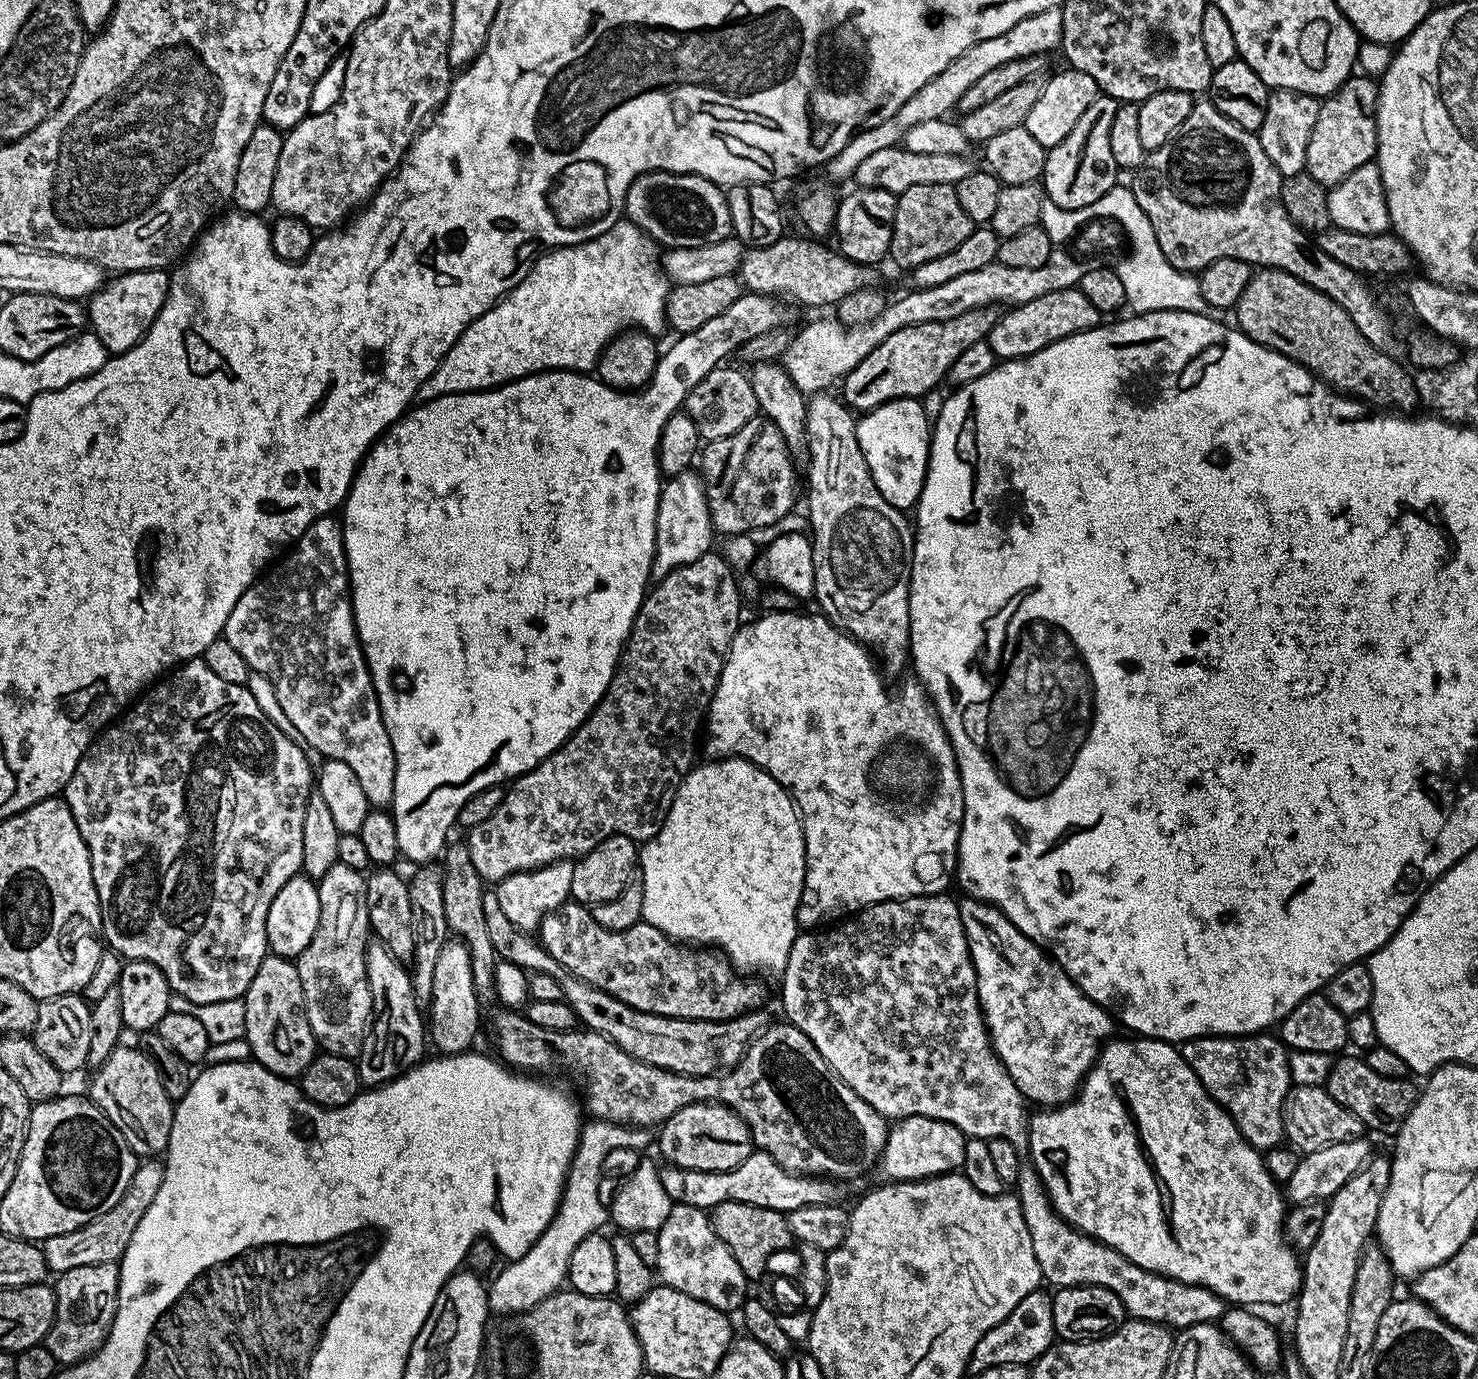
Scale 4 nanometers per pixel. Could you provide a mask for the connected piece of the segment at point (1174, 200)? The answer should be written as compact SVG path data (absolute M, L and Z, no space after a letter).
M1196 102L1193 103L1190 118L1178 126L1176 133L1165 144L1158 146L1158 150L1145 155L1131 190L1146 218L1150 218L1150 226L1154 226L1162 254L1166 254L1170 263L1180 271L1196 274L1215 260L1238 258L1253 266L1277 268L1286 274L1294 274L1294 278L1314 286L1314 290L1338 302L1338 306L1350 314L1350 322L1362 330L1366 342L1383 352L1399 353L1400 340L1392 329L1392 316L1372 293L1368 285L1371 283L1361 273L1342 266L1342 262L1334 262L1334 258L1316 245L1309 233L1293 224L1282 206L1281 179L1274 162L1266 158L1266 150L1262 150L1257 133L1242 130L1242 126L1230 122L1230 118L1221 114L1211 102Z

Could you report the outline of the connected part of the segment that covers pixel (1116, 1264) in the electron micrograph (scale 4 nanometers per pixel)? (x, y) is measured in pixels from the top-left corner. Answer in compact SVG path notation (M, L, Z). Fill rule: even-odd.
M1021 1167L1020 1182L1015 1185L1014 1192L1022 1206L1022 1218L1026 1218L1026 1230L1030 1230L1030 1242L1034 1242L1034 1258L1038 1258L1040 1275L1047 1283L1049 1280L1056 1288L1083 1284L1102 1286L1118 1294L1125 1313L1131 1319L1162 1324L1169 1330L1223 1321L1226 1301L1214 1294L1214 1290L1206 1286L1183 1284L1169 1276L1146 1270L1130 1262L1121 1252L1115 1252L1099 1240L1077 1232L1072 1225L1061 1220L1035 1168Z

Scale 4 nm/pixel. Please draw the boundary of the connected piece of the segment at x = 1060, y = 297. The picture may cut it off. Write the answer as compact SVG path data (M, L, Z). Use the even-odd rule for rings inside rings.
M1079 287L1042 294L1042 298L1034 298L1034 302L1009 307L1005 312L1008 312L1005 316L1004 313L997 315L987 338L990 350L994 350L1001 361L1017 360L1034 354L1062 338L1085 332L1087 328L1095 328L1102 320L1101 312L1086 299L1086 294L1082 294Z

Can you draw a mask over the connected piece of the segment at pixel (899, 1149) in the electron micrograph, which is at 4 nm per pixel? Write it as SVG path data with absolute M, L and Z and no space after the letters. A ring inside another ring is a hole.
M908 1116L895 1121L889 1127L888 1140L880 1155L878 1168L885 1172L892 1182L927 1180L933 1176L943 1176L963 1169L966 1158L966 1137L958 1126L942 1122L938 1118Z

